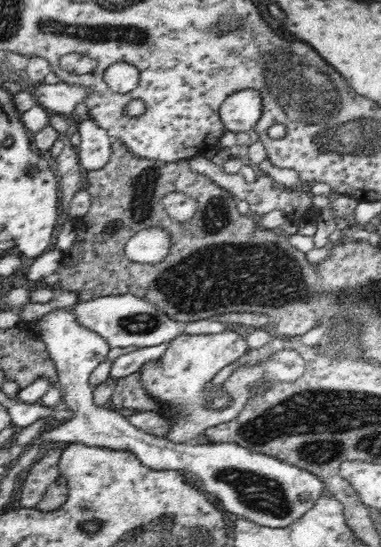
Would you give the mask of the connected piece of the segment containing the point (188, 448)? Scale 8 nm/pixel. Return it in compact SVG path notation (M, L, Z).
M56 307L46 315L42 315L42 318L37 320L37 327L40 332L40 339L46 345L46 350L54 361L57 379L64 385L61 388L63 401L66 403L64 408L71 411L71 416L63 421L62 425L43 433L42 441L48 443L53 441L54 443L56 441L69 444L82 443L87 446L105 447L111 450L131 451L134 455L137 455L142 464L156 471L192 471L194 475L200 477L203 488L214 493L222 501L224 509L240 518L252 520L254 523L269 527L272 530L288 528L291 523L300 519L310 510L320 498L320 495L325 493L323 484L315 475L283 460L274 459L272 456L260 452L250 451L248 448L232 442L212 444L206 441L195 443L168 441L164 437L161 438L134 427L122 414L115 412L110 407L94 404L92 398L93 386L89 383L89 377L92 370L96 369L96 365L107 359L108 351L111 348L106 339L80 325L72 308L68 307Z

